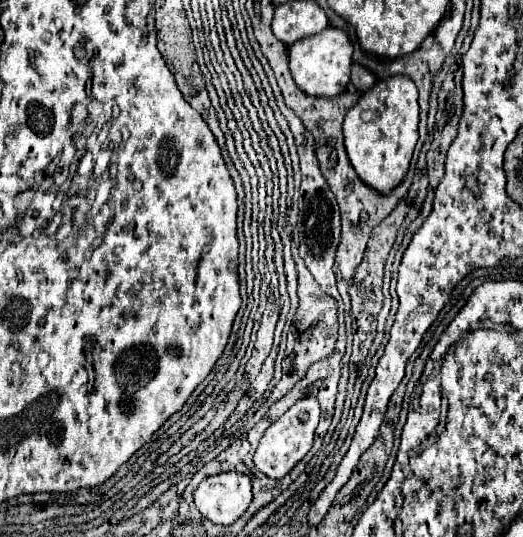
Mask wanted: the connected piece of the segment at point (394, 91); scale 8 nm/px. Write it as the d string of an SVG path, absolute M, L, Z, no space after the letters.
M391 76L379 80L345 114L343 122L345 150L357 176L369 188L387 196L395 186L399 186L399 182L409 170L411 154L419 138L417 124L419 124L417 88L409 80L409 76Z

